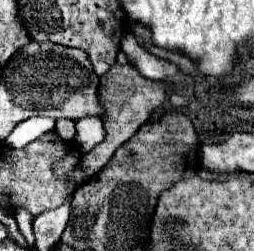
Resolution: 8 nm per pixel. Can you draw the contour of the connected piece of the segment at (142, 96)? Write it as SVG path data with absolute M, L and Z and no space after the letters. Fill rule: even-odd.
M115 63L105 73L105 87L103 87L103 77L101 77L97 95L99 95L99 103L103 107L103 113L99 117L103 121L105 141L95 145L89 153L81 155L83 179L91 179L97 171L101 171L101 167L111 159L115 149L133 137L133 133L149 119L151 111L165 101L165 91L167 91L167 87L163 81L149 81L145 77L139 77L139 73L131 65Z

